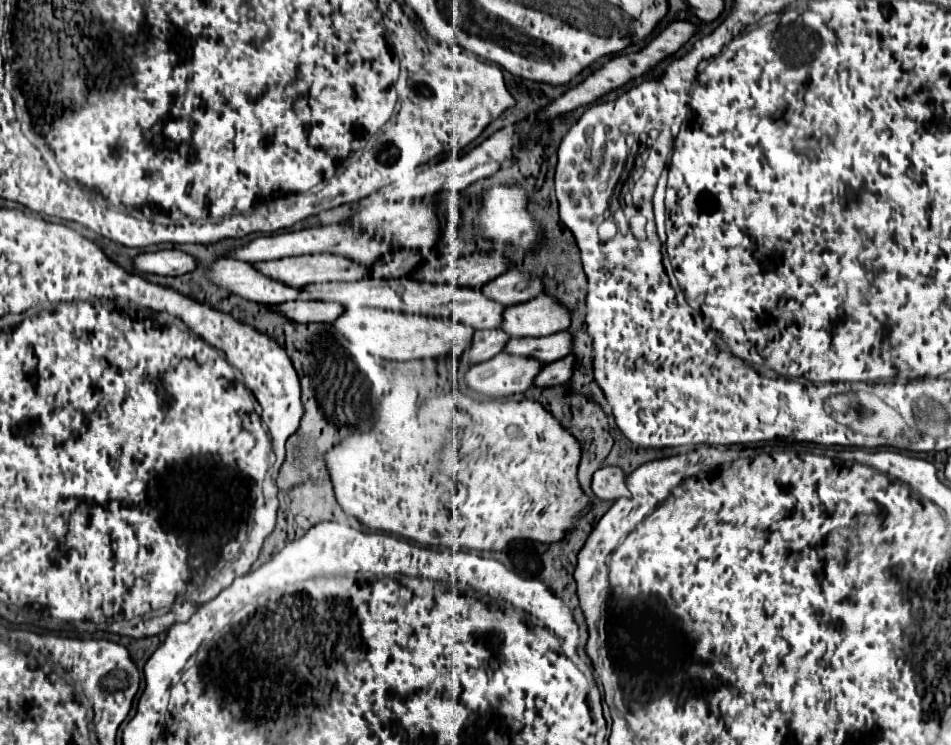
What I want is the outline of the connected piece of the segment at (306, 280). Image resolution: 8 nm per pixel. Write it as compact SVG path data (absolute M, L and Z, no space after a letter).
M300 255L288 259L276 259L268 263L254 263L254 269L262 275L284 283L288 287L300 289L310 283L326 281L358 281L366 277L368 267L352 263L336 255Z

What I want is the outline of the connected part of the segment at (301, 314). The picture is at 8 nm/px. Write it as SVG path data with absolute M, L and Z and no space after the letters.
M288 301L282 305L272 305L270 309L296 323L328 323L342 313L342 305L322 301Z

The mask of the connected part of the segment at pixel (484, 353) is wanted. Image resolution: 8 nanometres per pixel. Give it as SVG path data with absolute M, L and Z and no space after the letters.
M498 329L474 331L468 349L458 359L464 365L476 365L480 361L488 361L488 359L492 359L496 353L500 353L504 349L506 341L508 341L508 335L498 331Z

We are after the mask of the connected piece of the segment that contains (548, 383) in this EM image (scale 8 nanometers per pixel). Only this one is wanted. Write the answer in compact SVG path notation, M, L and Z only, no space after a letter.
M566 355L564 359L558 359L554 363L548 363L540 369L540 373L534 377L534 387L554 387L564 385L572 375L572 363L574 357Z

